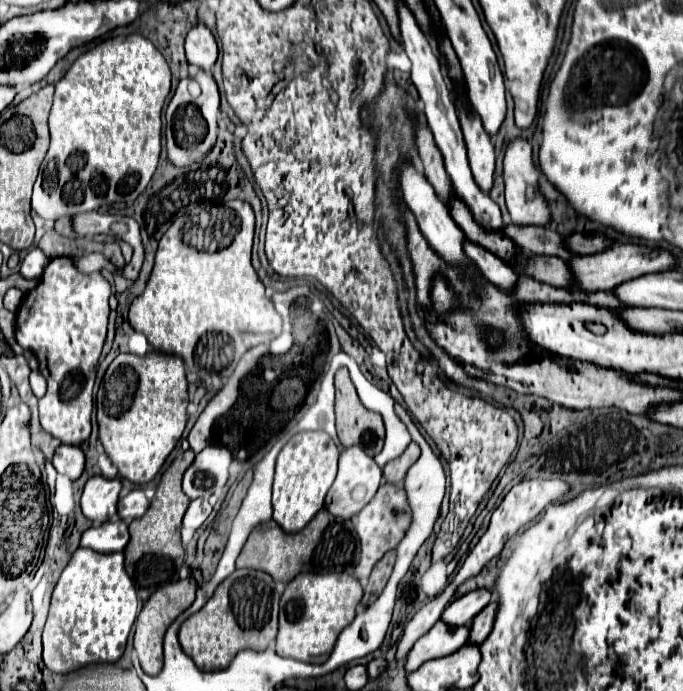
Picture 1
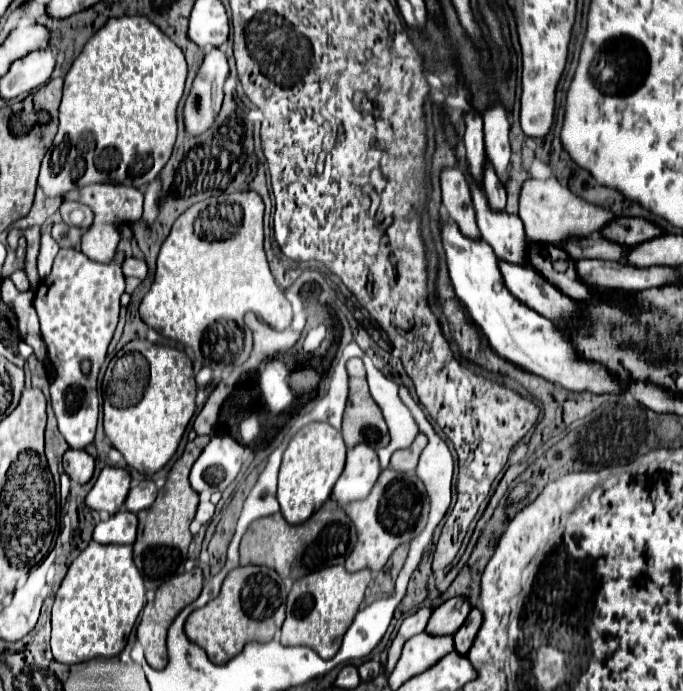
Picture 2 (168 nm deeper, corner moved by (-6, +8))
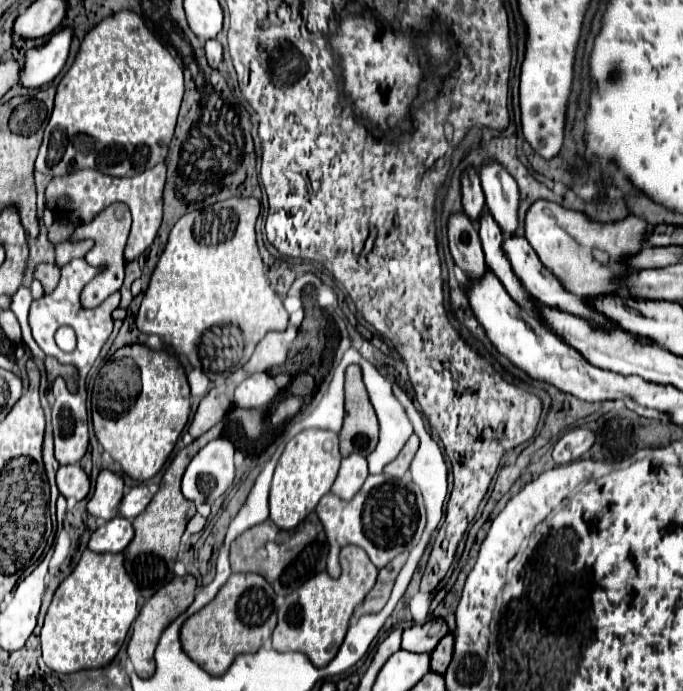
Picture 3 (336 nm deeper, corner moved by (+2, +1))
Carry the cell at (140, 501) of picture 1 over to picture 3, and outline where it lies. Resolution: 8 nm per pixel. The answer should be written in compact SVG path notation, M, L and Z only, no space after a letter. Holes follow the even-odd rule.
M136 485L128 491L128 495L124 495L122 503L120 503L120 515L126 517L128 521L134 521L150 503L152 493L148 491L146 485Z

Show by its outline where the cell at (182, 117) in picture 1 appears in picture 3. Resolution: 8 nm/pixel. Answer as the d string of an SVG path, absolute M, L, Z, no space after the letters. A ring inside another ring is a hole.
M216 39L206 41L206 55L208 55L208 63L212 67L218 67L218 63L222 61L222 45Z

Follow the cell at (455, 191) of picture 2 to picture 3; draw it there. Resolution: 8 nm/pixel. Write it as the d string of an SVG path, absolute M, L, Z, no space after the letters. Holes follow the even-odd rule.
M464 213L452 215L448 221L448 241L454 263L464 271L464 275L472 281L480 279L486 273L486 263L476 223L472 223Z

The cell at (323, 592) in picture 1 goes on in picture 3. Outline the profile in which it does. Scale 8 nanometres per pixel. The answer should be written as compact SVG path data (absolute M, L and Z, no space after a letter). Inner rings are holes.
M348 545L340 551L340 565L342 575L338 579L322 571L286 597L286 603L278 609L278 625L272 633L272 647L276 651L300 651L308 655L316 667L324 667L336 657L354 607L364 601L378 577L378 569L372 565L366 551L356 545Z

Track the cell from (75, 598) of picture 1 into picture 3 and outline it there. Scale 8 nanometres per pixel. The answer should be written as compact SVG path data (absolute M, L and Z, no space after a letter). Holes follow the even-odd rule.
M86 549L82 553L82 559L76 565L76 569L56 589L52 605L46 613L42 633L40 633L44 663L50 669L54 669L56 673L76 673L76 671L82 671L82 669L104 667L120 651L132 621L139 614L138 597L141 597L138 587L134 585L130 575L126 573L124 561L123 553L100 554Z

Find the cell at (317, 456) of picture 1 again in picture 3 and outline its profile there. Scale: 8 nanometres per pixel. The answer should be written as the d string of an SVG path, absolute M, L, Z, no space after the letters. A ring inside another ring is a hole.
M306 429L292 437L284 447L270 489L270 519L280 529L294 529L308 513L312 513L318 501L330 491L338 467L340 467L338 435L324 429Z

